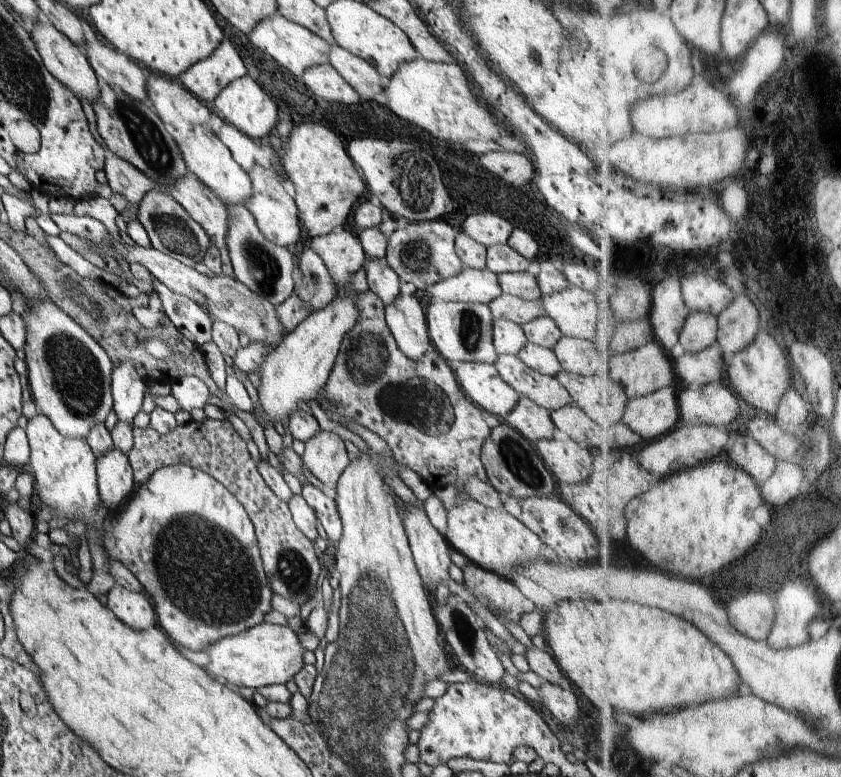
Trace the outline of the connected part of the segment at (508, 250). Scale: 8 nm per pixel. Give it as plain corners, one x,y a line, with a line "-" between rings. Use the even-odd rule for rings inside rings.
508,243
487,247
485,267
494,274
526,271
530,260
518,254

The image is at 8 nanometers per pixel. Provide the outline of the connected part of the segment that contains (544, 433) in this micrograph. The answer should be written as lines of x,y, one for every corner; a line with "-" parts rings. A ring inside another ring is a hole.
519,397
516,406
504,421
533,444
542,439
552,439
554,436
555,424
550,413
529,397

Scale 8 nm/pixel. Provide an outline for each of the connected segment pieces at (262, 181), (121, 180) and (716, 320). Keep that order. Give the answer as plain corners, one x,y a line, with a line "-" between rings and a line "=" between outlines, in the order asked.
255,163
247,170
251,180
251,195
243,204
254,215
262,234
270,242
287,247
293,242
298,242
302,228
300,227
299,210
295,198
286,192
278,176
272,176
264,166
=
105,143
103,147
106,155
102,169
106,175
107,183
113,192
122,194
129,202
128,208
121,212
127,223
132,219
136,219
137,204
149,190
155,188
155,182
149,176
146,176
144,172
132,166
130,162
112,153
105,146
=
694,311
685,326
682,346
688,353
701,353
720,342
720,329
720,316
706,311

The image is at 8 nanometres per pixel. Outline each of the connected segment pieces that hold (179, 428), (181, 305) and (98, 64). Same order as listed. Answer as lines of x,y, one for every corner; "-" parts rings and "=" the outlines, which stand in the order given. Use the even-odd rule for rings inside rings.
226,418
190,420
186,424
176,425
165,435
150,426
145,429
133,427
133,446
127,452
127,457
136,484
145,483
158,467
179,464
202,469
221,482
237,496
254,525
263,569
273,592
293,601
301,599
297,603
302,606
305,598
311,597
316,591
321,566
311,540
296,526
287,502
278,498
266,484
248,452
246,441
=
153,278
150,283
153,285
153,290
159,294
168,320
188,340
200,347
205,342
213,340
211,337
213,320
203,307
191,298
170,290
157,278
=
80,19
85,36
85,55
100,85
123,90
152,106
145,90
146,72
138,62
120,54
86,19

